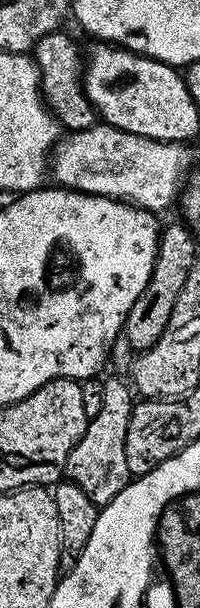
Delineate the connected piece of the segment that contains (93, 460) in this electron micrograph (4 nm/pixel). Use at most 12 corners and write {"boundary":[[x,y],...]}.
{"boundary":[[126,379],[103,380],[101,410],[65,473],[108,504],[133,479],[125,434],[137,400]]}

